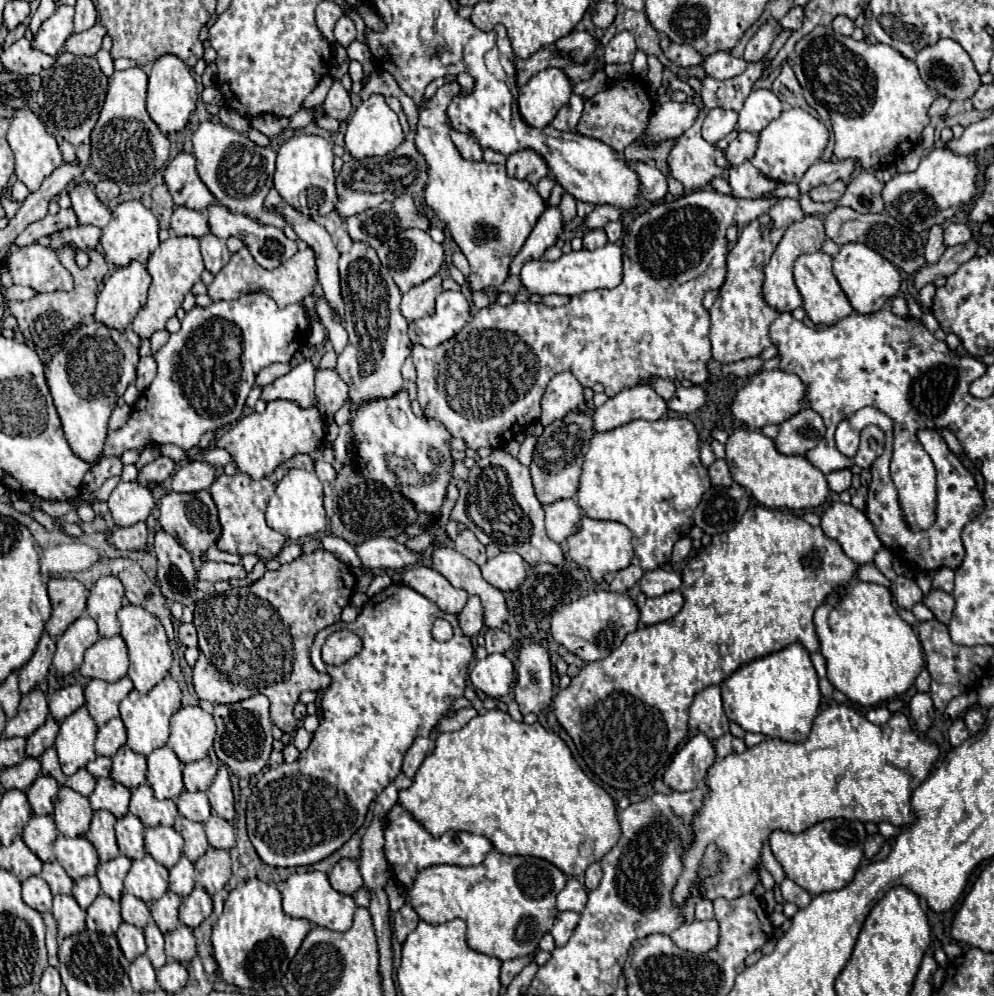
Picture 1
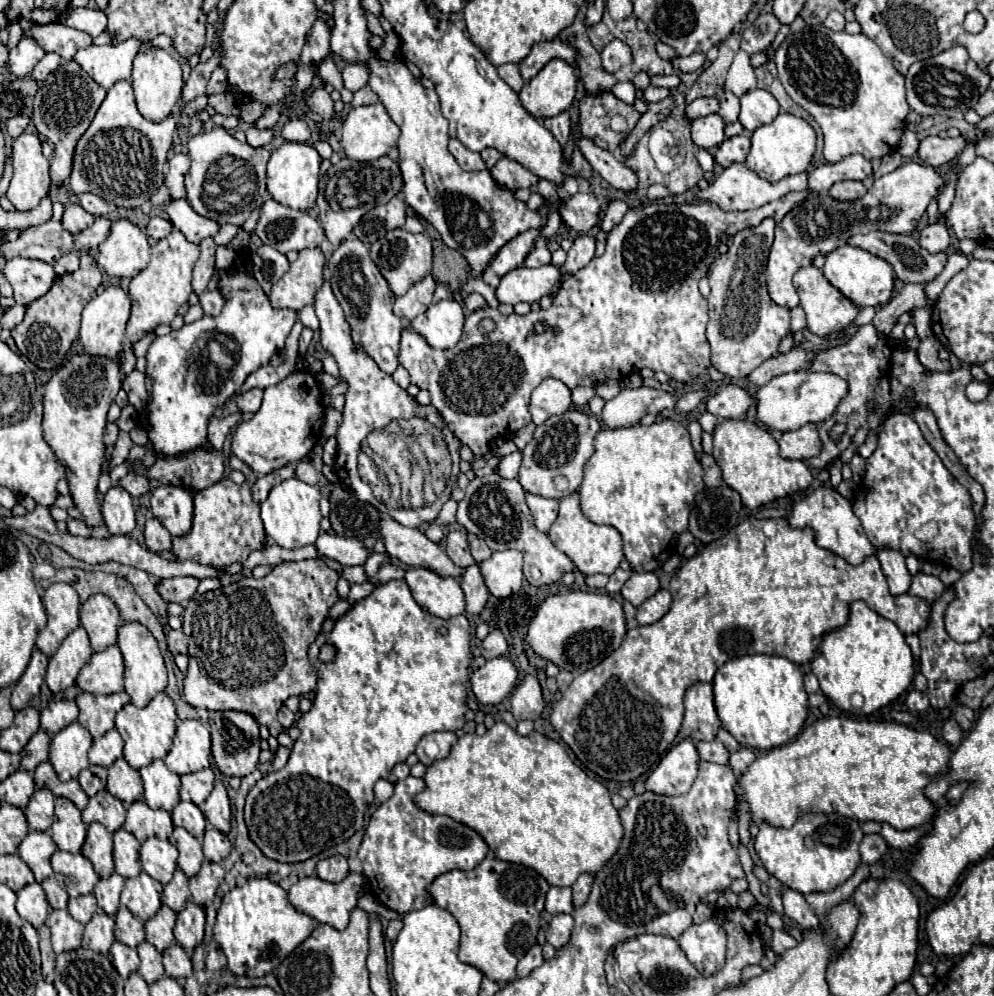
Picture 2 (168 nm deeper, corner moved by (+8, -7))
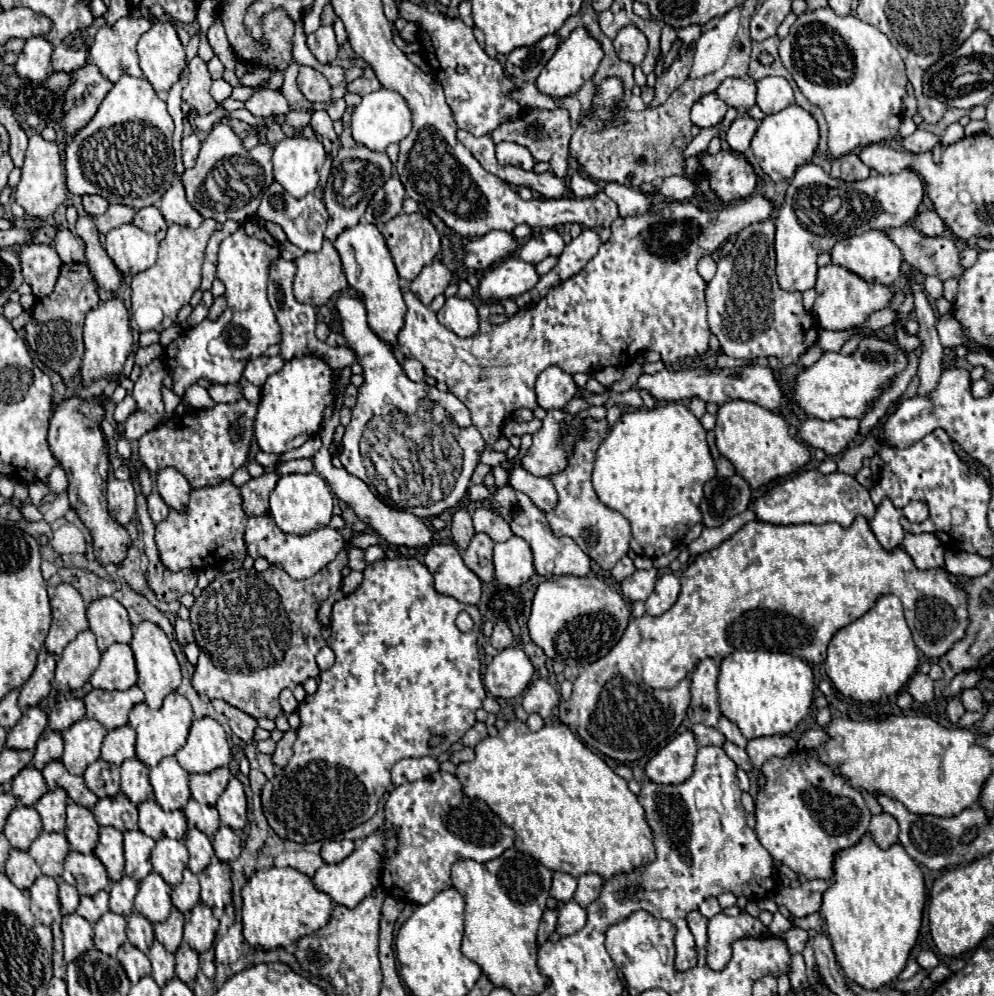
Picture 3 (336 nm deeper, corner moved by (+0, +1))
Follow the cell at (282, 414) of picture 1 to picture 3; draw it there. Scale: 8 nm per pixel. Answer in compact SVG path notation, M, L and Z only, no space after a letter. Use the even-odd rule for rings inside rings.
M304 355L284 363L280 373L268 377L262 387L262 399L256 415L256 441L266 453L284 453L300 447L322 427L324 409L334 401L334 371L330 365L316 357Z

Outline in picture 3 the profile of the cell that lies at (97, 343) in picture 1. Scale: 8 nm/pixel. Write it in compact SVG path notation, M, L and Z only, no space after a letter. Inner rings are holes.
M78 397L66 399L62 405L54 407L54 415L50 419L48 443L60 467L66 471L68 477L66 493L68 493L70 507L78 513L82 523L92 533L96 561L106 567L110 563L120 565L126 559L130 537L126 529L108 515L108 507L106 507L104 489L108 477L108 447L104 441L104 433L100 429L102 419L104 419L104 407L100 399L92 399L92 401L82 401Z

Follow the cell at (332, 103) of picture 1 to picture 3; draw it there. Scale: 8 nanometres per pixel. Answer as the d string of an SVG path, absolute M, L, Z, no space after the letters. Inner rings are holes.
M306 65L300 67L298 87L304 93L304 97L312 103L314 101L328 101L330 95L332 95L332 87L328 85L326 77L320 71L316 71L312 67L306 67Z

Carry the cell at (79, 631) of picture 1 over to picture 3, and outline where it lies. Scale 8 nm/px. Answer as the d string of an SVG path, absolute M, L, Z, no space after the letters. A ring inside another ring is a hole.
M90 629L78 633L74 641L70 641L56 663L56 685L62 691L80 689L90 675L98 669L100 651L96 647L96 637Z

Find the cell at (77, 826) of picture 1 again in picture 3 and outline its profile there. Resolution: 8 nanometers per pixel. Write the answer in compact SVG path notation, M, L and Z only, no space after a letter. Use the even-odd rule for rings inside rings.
M68 803L68 819L64 833L74 851L92 853L98 841L98 831L100 827L92 817L90 809L76 803Z

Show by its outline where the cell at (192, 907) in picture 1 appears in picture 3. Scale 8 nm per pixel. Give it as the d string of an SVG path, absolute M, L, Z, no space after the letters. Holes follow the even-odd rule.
M198 903L186 919L184 941L196 953L206 953L214 943L216 931L218 931L218 919L212 915L212 909L204 903Z

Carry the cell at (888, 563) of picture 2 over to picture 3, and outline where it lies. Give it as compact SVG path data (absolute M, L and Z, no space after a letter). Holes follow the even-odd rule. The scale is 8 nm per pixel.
M882 499L876 505L876 515L870 521L870 527L872 527L874 535L878 537L878 541L882 543L882 547L894 549L894 547L902 545L904 529L900 525L900 511L892 505L892 501Z

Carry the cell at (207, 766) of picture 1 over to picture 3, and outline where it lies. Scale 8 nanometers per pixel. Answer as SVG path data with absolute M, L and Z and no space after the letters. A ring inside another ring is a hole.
M228 767L214 769L210 773L192 773L190 775L190 793L200 805L216 805L218 797L224 793L232 773Z

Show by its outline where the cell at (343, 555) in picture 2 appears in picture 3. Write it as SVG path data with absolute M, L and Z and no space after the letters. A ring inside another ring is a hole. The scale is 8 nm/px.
M270 515L250 517L246 523L244 539L248 545L248 555L252 559L262 557L270 565L278 565L280 569L284 569L292 579L308 579L308 577L316 575L324 565L328 565L338 555L340 549L346 547L342 533L332 527L322 527L322 529L306 533L306 535L290 535L290 533L286 535L276 527L276 523Z

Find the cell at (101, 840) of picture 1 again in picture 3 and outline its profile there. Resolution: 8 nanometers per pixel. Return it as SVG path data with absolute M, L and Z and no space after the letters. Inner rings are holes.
M112 827L100 829L100 841L94 849L94 855L102 861L108 871L110 881L120 881L124 877L124 849L122 849L122 831Z

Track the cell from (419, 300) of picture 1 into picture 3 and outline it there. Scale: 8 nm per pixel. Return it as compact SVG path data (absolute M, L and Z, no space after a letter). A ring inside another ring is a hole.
M434 259L432 263L424 265L420 275L408 285L408 289L428 307L436 295L442 295L450 285L452 271L440 261Z

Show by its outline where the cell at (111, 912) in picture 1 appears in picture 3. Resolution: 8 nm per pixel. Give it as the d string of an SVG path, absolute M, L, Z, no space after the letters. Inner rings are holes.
M108 911L98 919L98 923L94 925L94 931L96 931L94 945L104 955L114 957L120 945L126 943L126 919L112 911Z

